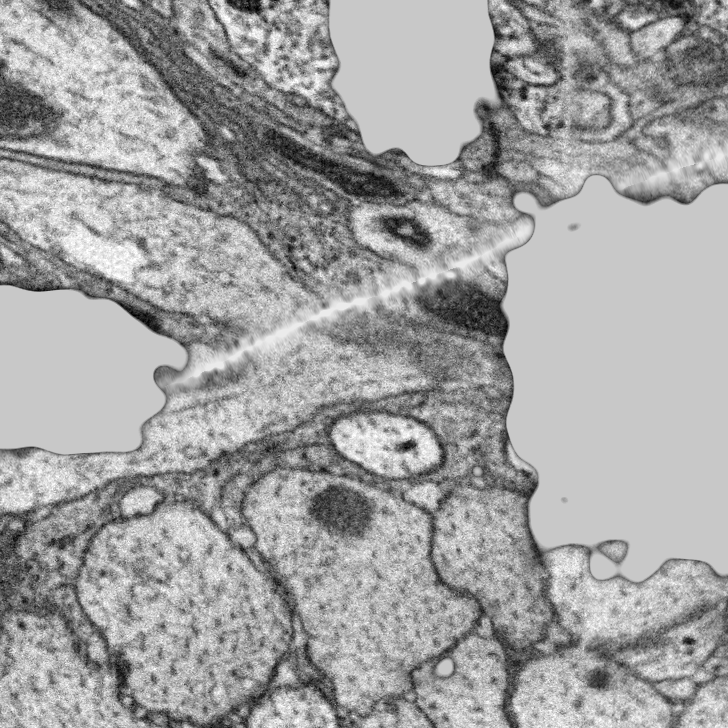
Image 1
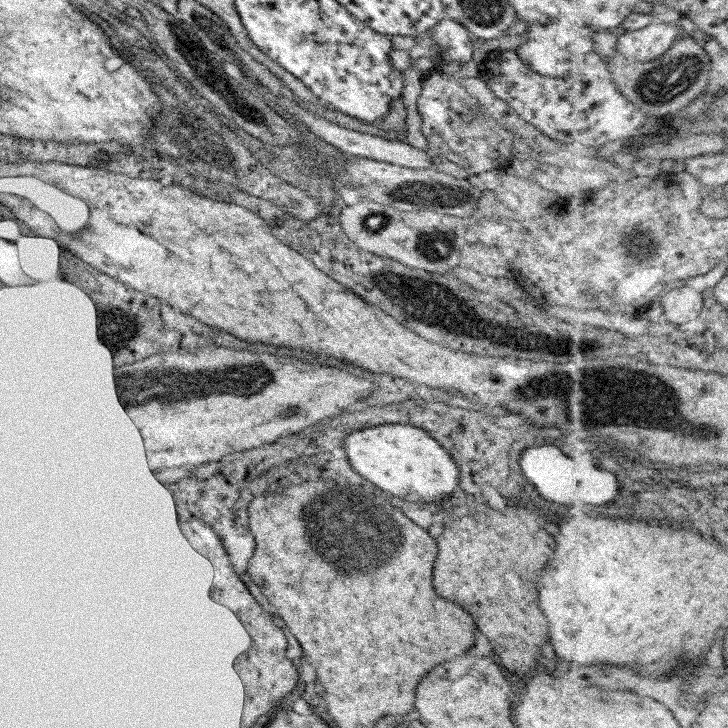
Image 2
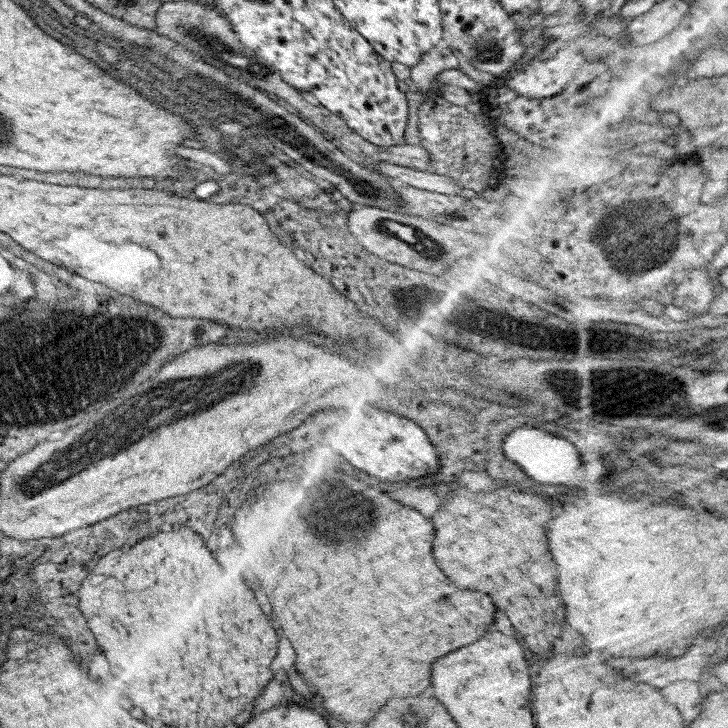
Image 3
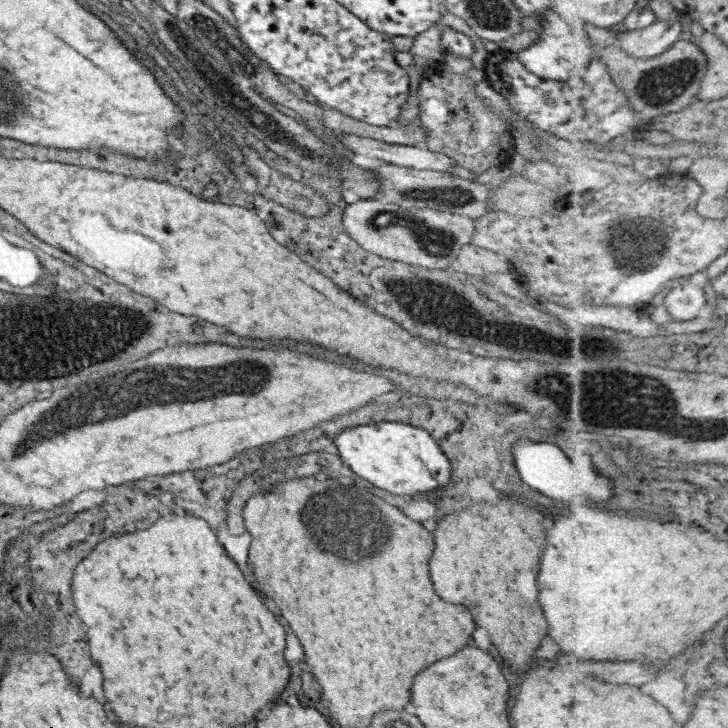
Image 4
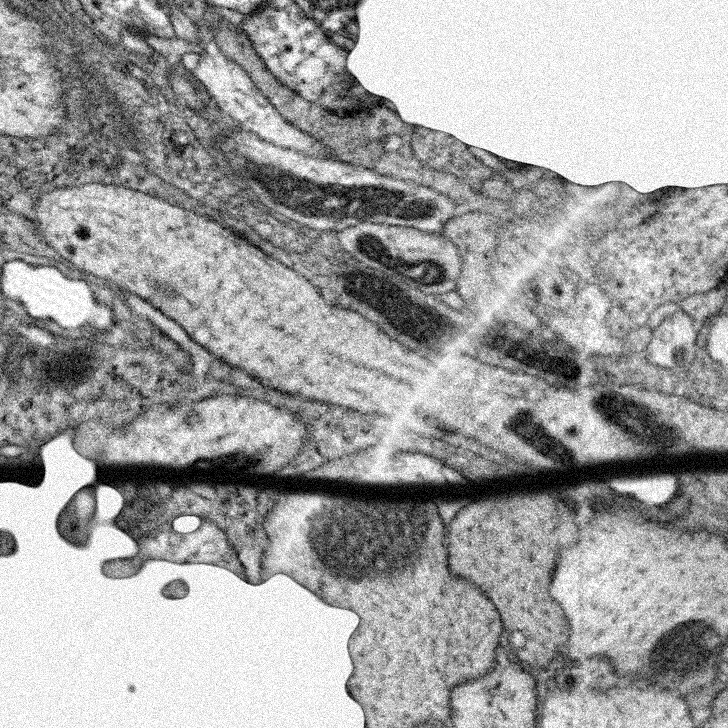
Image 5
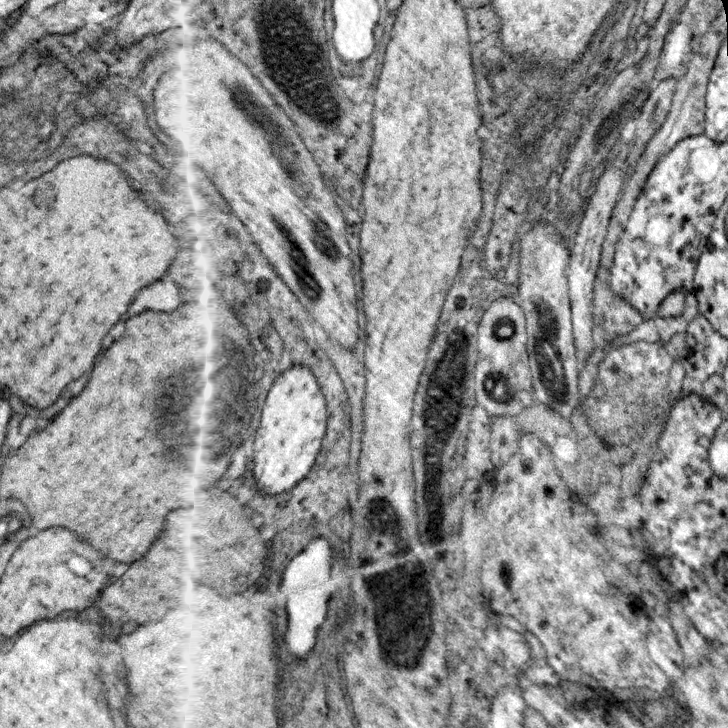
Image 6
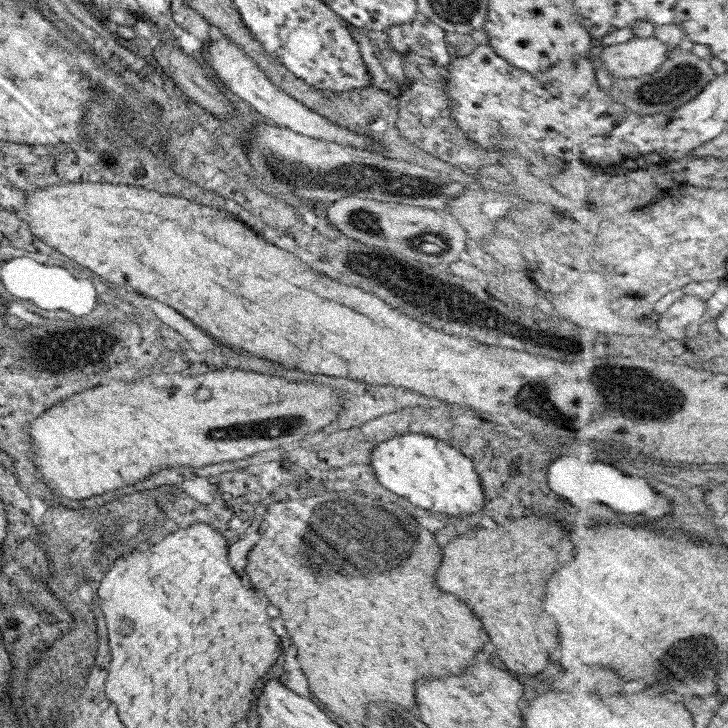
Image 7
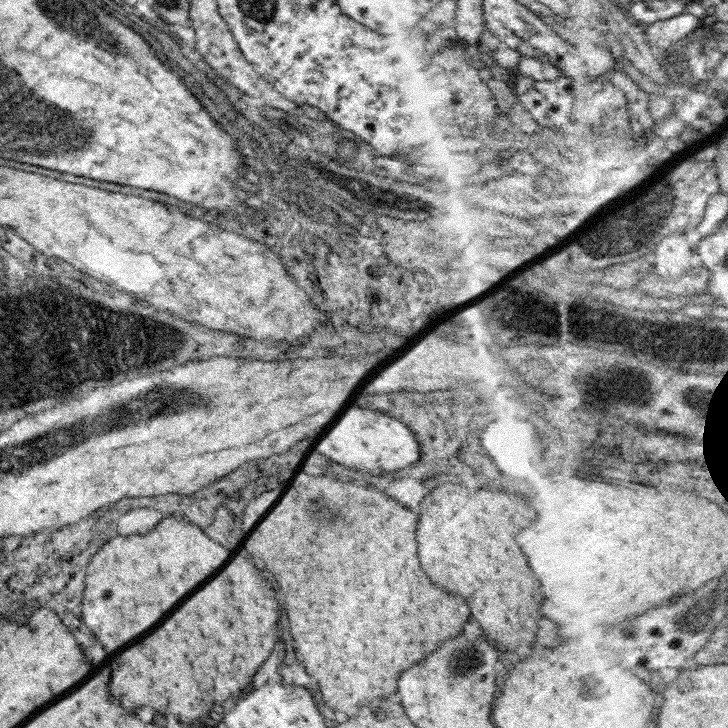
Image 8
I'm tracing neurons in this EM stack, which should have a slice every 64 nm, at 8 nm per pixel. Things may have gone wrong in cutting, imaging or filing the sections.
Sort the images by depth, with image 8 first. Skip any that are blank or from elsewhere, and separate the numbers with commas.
8, 1, 3, 4, 2, 6, 7, 5

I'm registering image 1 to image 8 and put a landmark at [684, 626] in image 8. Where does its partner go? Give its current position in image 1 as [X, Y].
[698, 636]

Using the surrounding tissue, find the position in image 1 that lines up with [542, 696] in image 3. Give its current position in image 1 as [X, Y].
[525, 701]

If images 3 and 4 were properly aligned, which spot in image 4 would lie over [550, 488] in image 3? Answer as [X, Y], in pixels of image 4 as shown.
[540, 496]

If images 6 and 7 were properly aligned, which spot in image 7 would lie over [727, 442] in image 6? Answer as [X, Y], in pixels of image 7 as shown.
[519, 52]

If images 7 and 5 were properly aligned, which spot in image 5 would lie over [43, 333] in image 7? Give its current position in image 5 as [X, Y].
[34, 347]

